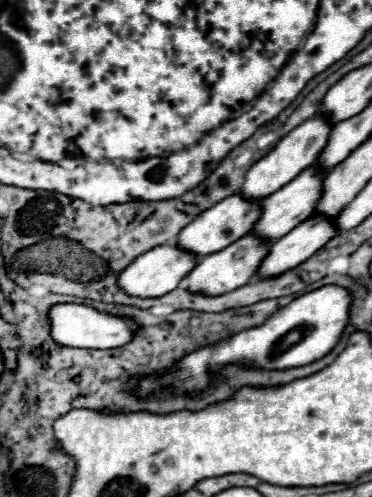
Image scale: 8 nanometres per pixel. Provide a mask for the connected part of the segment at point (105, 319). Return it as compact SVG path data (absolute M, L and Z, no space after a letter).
M56 304L50 310L50 318L52 338L56 340L56 344L72 348L120 348L134 338L136 330L140 330L140 326L132 318L106 314L86 304Z

